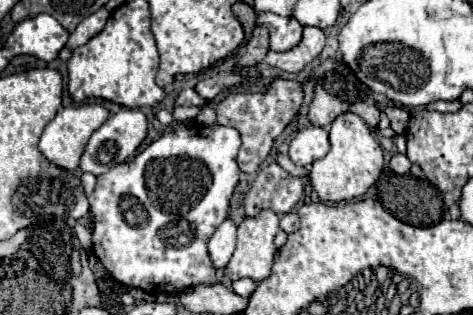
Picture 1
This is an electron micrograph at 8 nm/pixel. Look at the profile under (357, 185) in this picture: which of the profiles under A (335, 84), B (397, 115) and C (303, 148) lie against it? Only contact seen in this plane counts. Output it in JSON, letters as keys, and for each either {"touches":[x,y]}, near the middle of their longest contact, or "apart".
{"A":{"touches":[353,113]},"B":"apart","C":{"touches":[326,153]}}

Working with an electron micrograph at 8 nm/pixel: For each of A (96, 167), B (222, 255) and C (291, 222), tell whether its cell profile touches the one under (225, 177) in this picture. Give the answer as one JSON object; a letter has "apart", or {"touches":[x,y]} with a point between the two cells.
{"A":{"touches":[111,167]},"B":{"touches":[207,242]},"C":"apart"}

